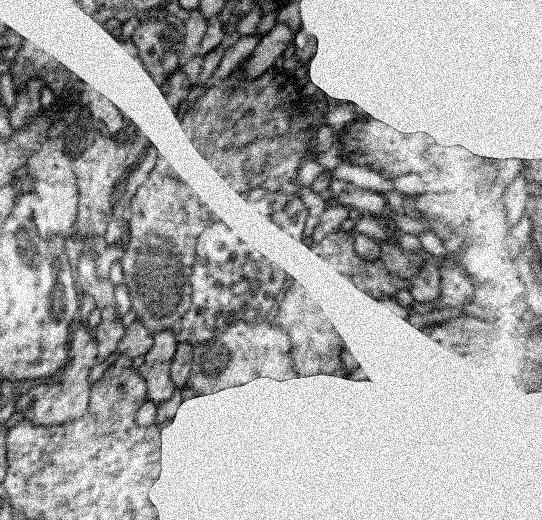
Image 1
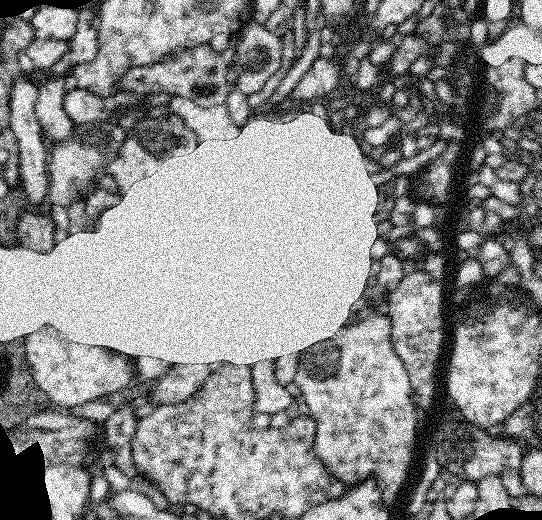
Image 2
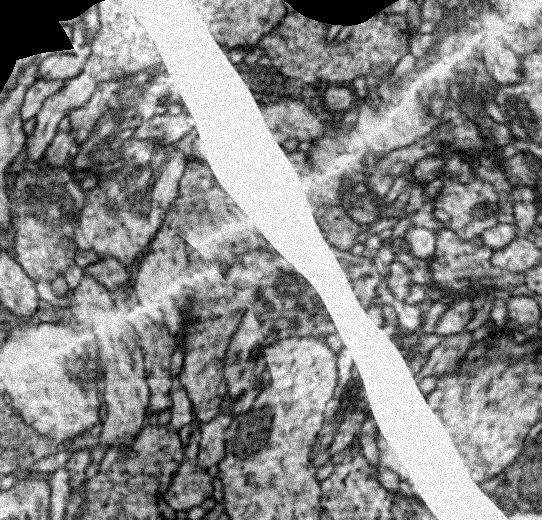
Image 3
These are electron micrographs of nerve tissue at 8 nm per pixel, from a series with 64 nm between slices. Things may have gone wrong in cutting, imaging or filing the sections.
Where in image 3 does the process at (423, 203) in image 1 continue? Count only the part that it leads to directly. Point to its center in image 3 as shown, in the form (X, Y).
(523, 254)

